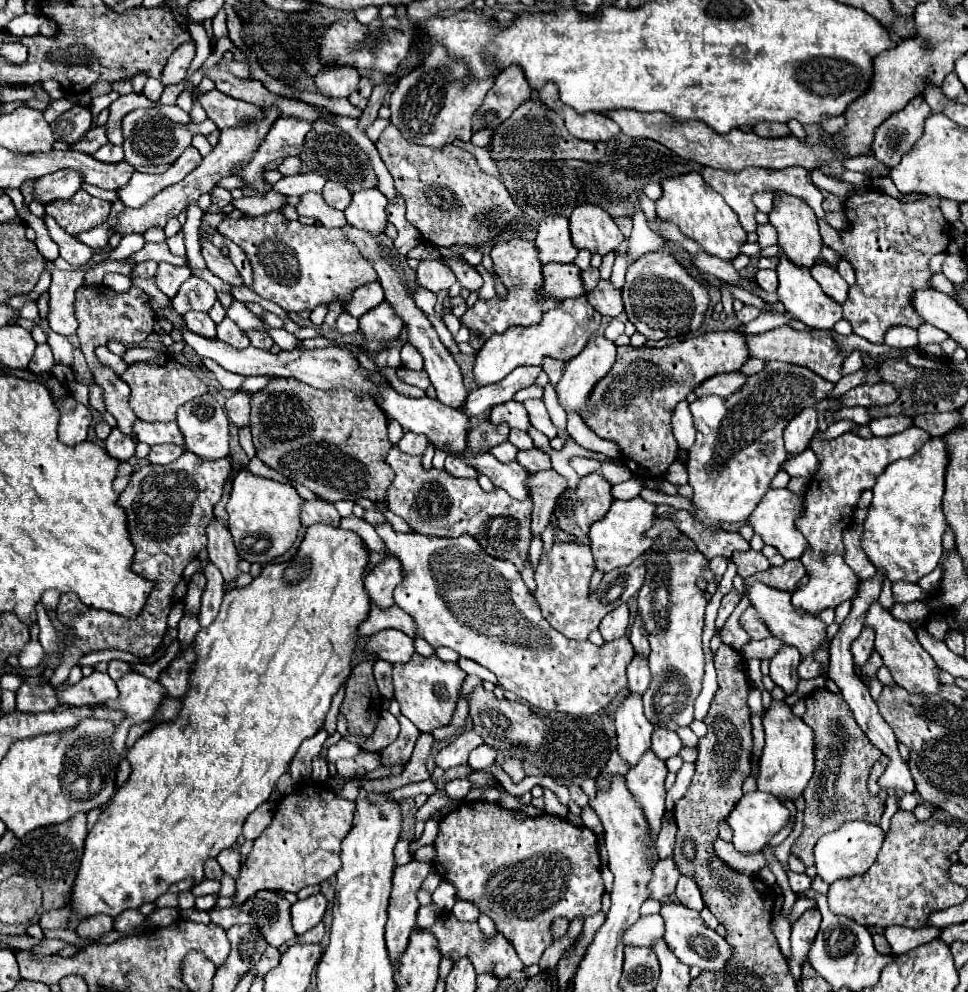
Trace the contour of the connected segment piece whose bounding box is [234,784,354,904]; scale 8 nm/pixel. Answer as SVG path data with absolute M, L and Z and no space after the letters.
M306 784L306 790L294 790L292 794L284 796L276 806L272 824L254 840L254 848L252 848L248 860L242 864L240 878L236 880L234 900L238 904L242 904L248 900L248 896L262 892L262 890L298 892L304 886L322 884L326 878L330 878L332 874L338 872L340 844L342 844L344 836L350 832L352 824L354 824L354 802L336 796L326 784L320 784L320 790L316 786Z

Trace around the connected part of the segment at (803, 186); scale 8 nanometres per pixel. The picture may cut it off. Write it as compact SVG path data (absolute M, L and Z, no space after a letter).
M704 168L702 170L702 178L706 180L706 184L710 188L714 188L718 194L722 194L722 198L726 200L726 204L738 214L738 220L740 220L740 226L746 230L746 232L754 232L756 230L756 220L754 220L754 214L756 214L756 206L752 204L752 194L754 192L760 192L760 190L766 190L766 192L786 192L786 194L792 194L792 196L798 196L802 198L818 216L818 220L824 220L826 214L822 210L822 192L812 184L806 168L786 168L786 170L762 170L762 168L746 168L742 172L726 172L726 170L716 170L716 168Z

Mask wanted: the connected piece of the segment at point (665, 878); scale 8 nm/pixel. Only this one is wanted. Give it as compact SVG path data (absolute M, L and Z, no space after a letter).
M664 858L660 860L653 869L653 877L648 884L648 889L651 893L651 898L656 898L660 902L668 900L674 894L676 882L680 878L680 872L674 864L672 858Z

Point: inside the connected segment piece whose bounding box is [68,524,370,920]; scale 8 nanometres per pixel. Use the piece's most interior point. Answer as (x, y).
(268, 666)

